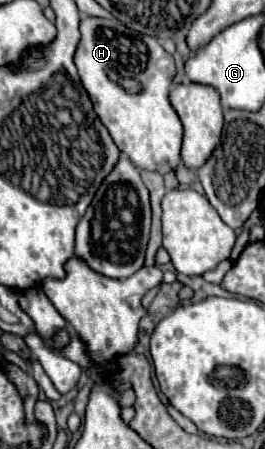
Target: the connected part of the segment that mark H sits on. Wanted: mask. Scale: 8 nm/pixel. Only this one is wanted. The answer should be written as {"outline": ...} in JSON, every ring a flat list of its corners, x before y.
{"outline":[[86,17,80,23,82,39,76,49,74,63,80,81,94,103,94,111,110,131,118,149,144,171,166,175,182,163,182,123,168,99,172,79,176,75,174,57,150,35,128,29,110,19]]}

